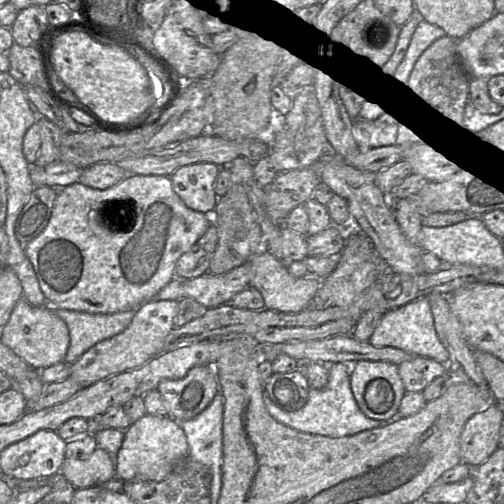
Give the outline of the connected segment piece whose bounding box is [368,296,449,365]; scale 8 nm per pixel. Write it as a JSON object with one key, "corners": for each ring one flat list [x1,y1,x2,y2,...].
{"corners":[[426,296,387,311,376,326,368,343,374,347,398,348,412,355,430,358,446,365,449,361,449,353,436,333,430,303]]}

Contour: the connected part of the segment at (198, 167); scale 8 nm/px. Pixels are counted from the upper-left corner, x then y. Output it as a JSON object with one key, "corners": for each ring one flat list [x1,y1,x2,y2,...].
{"corners":[[206,162,182,166,170,176,173,190,188,208,212,216,218,201,214,182,219,170]]}

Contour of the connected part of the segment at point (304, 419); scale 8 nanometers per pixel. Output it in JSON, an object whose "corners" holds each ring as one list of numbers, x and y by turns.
{"corners":[[334,363,329,366,329,380,323,389,310,389,307,403,297,411,284,411,279,408,264,391,264,405,268,413,278,422,299,432,322,435,332,438,352,436,363,431,382,428,395,422,395,417,378,421,368,418,358,407,350,385,350,364]]}

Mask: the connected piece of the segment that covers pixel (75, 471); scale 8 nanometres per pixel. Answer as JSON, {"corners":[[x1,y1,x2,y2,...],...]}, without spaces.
{"corners":[[100,447,85,460,65,458,60,473,77,489,101,485,115,477,109,454]]}

